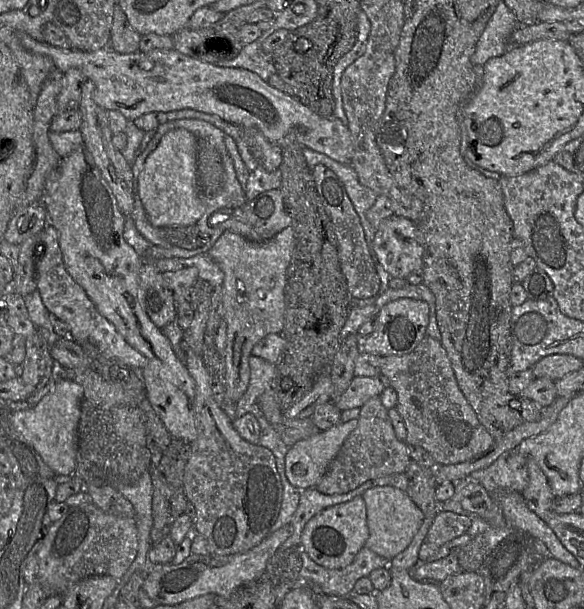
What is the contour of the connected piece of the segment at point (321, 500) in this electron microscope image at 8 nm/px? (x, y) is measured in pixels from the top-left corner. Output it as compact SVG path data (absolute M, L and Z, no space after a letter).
M367 481L359 487L345 494L326 495L319 492L316 488L307 488L300 490L300 501L296 512L290 522L292 525L292 533L282 544L281 548L288 549L290 547L298 547L301 544L301 533L305 524L320 511L352 500L357 496L373 488L371 481Z

